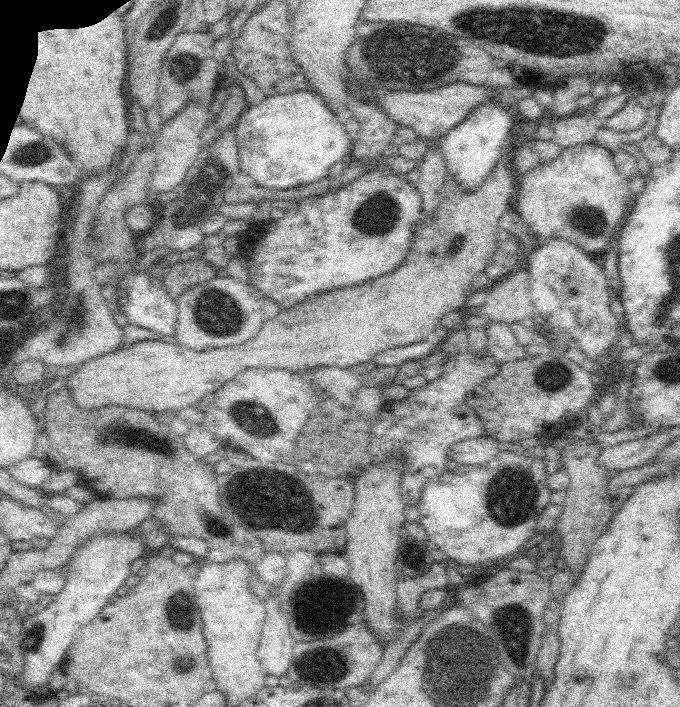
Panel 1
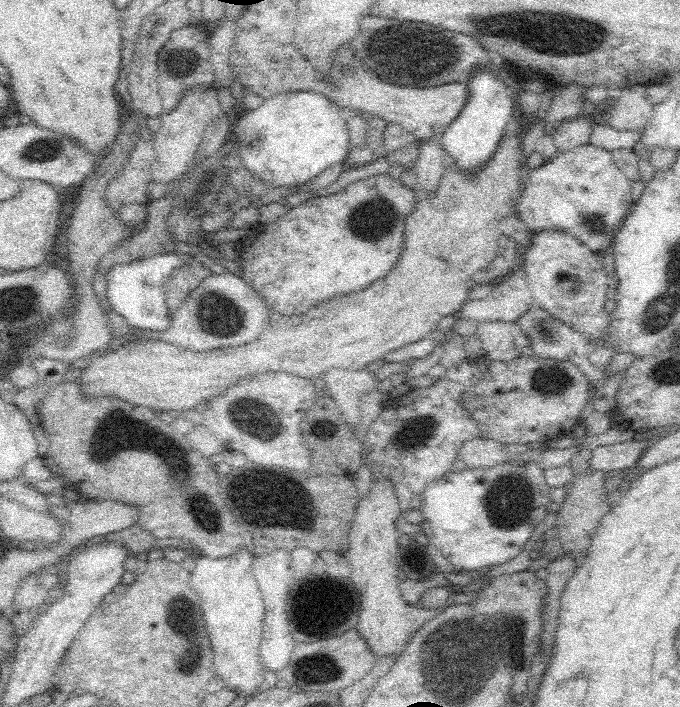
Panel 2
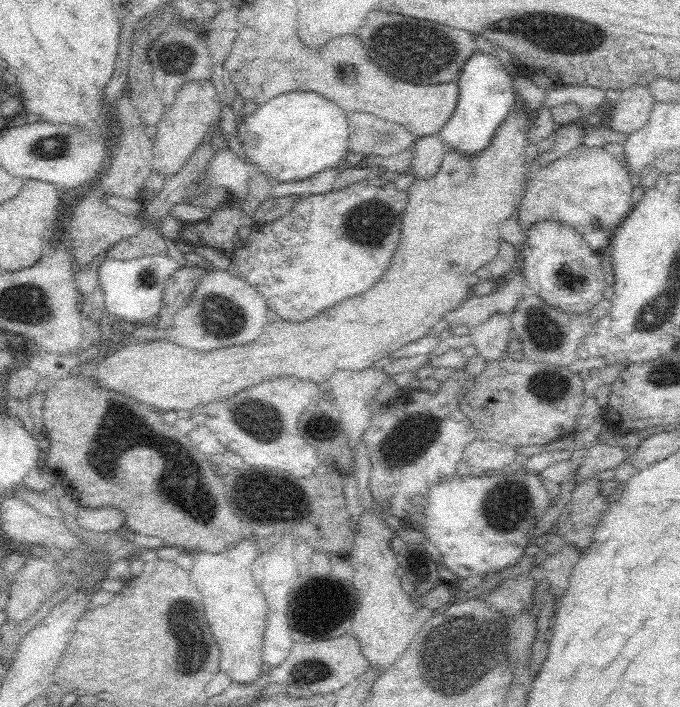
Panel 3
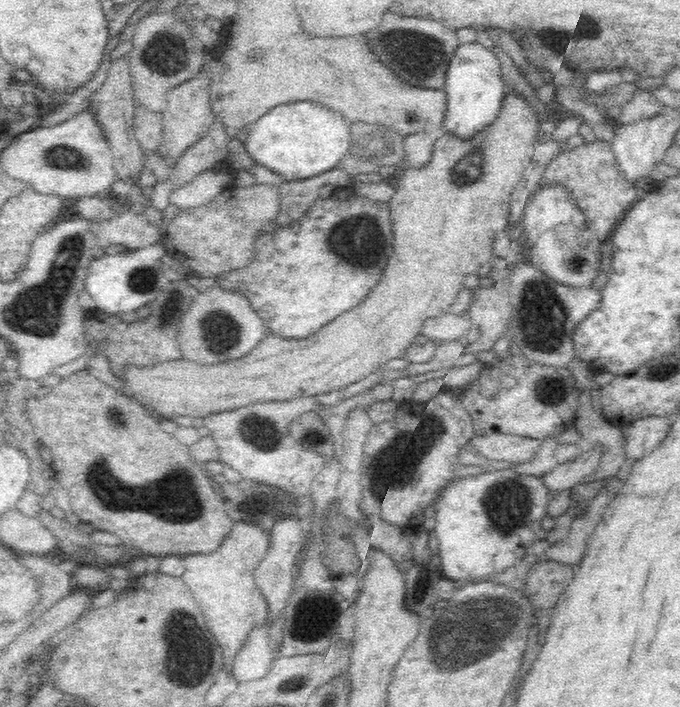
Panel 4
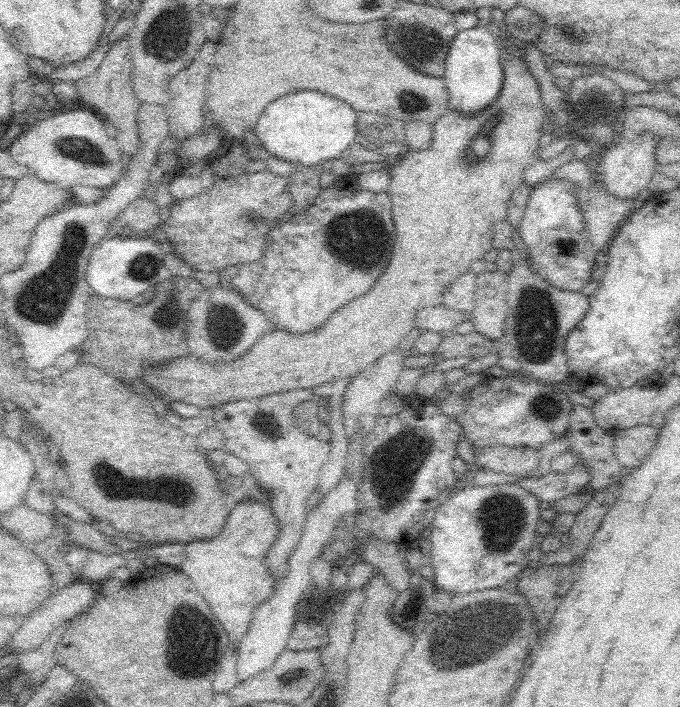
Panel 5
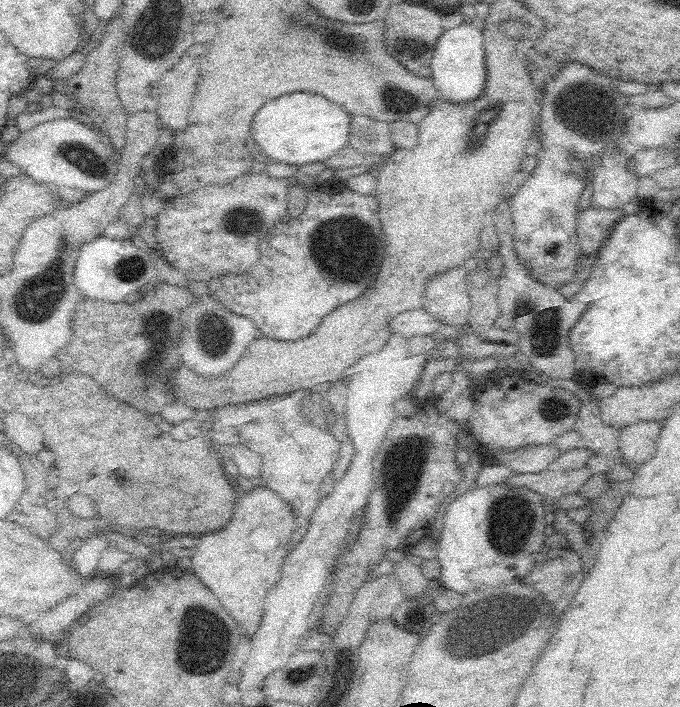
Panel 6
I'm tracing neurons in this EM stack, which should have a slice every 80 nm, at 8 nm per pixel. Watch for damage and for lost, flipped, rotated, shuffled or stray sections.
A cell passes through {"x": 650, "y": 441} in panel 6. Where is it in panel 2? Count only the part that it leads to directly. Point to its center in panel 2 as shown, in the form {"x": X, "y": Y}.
{"x": 679, "y": 443}

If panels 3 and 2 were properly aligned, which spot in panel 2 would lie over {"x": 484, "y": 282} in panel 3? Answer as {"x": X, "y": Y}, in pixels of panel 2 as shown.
{"x": 484, "y": 282}

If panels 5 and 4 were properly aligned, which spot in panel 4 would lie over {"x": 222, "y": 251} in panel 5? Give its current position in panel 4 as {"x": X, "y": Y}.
{"x": 218, "y": 261}

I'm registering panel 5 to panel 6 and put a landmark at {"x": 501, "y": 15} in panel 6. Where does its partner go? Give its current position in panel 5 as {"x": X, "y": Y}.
{"x": 511, "y": 11}

